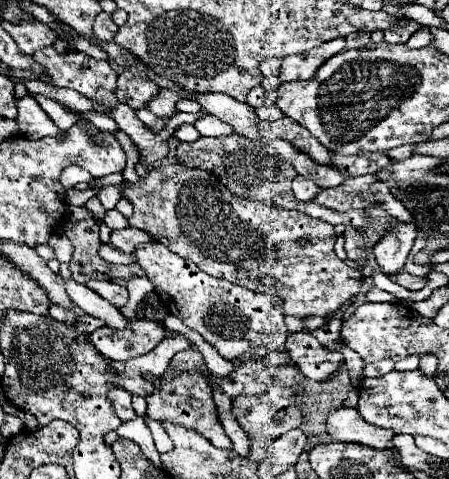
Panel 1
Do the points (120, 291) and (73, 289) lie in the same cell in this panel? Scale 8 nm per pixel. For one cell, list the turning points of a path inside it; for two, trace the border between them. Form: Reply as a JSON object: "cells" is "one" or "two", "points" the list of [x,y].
{"cells":"two","points":[[87,284],[89,289],[92,289],[105,301],[112,303],[119,310]]}

